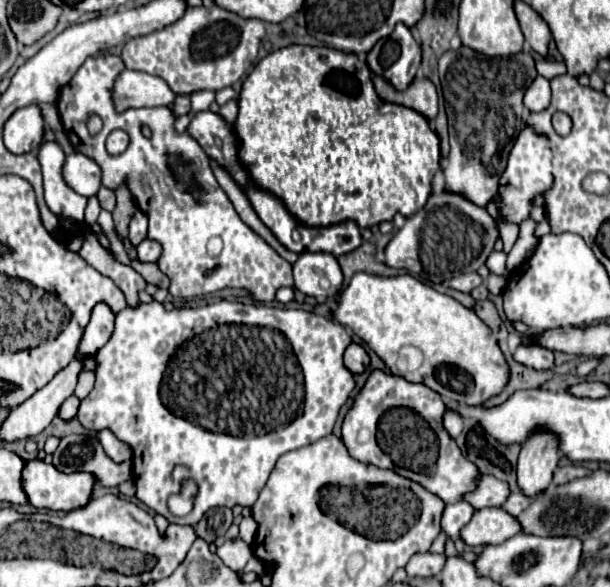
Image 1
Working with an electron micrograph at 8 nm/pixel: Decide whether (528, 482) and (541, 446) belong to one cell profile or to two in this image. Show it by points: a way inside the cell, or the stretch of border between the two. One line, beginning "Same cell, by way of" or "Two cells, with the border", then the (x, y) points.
Same cell, by way of (527, 465)

